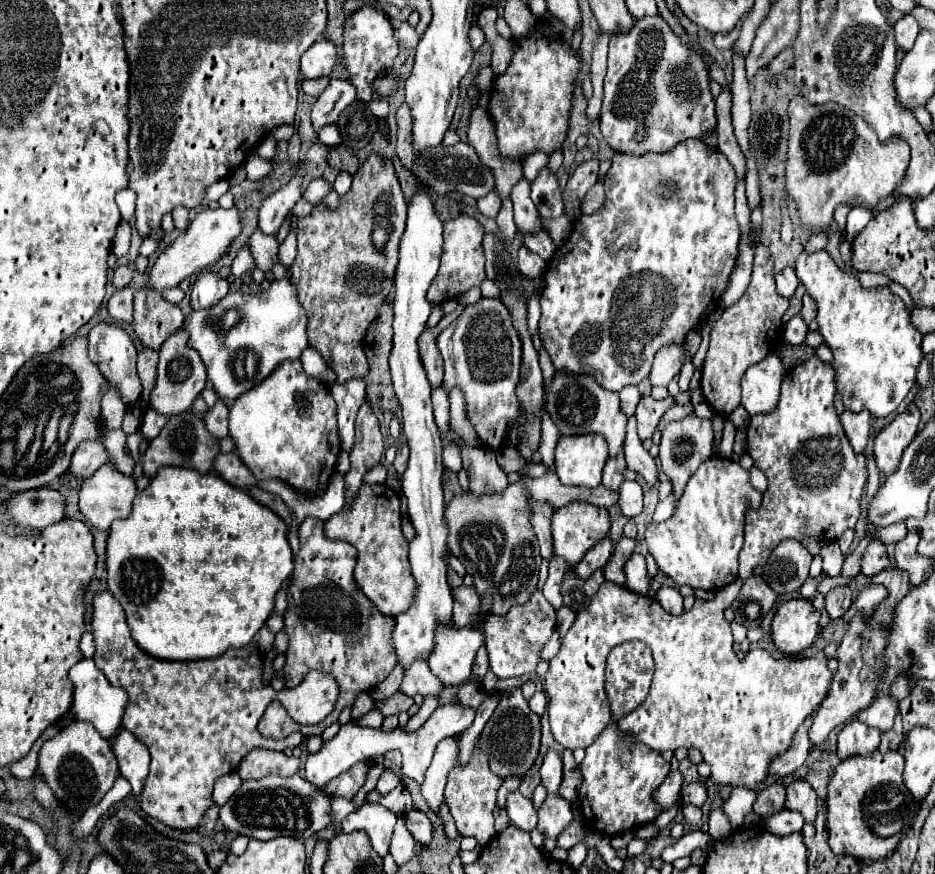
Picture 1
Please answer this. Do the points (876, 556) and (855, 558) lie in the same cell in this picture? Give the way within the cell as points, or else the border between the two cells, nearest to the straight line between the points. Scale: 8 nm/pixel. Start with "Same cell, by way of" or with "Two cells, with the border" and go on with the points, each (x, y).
Two cells, with the border (861, 572), (862, 555), (864, 555), (866, 547), (868, 547), (868, 545), (870, 545), (872, 541), (880, 540)

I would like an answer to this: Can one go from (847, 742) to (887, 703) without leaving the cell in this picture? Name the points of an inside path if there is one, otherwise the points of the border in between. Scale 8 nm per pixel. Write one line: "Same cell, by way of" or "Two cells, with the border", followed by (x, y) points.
Two cells, with the border (856, 717), (860, 721), (866, 723), (866, 725), (877, 727), (881, 732)

